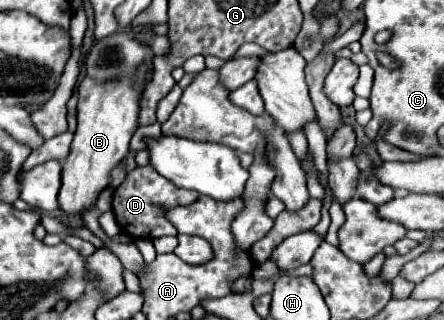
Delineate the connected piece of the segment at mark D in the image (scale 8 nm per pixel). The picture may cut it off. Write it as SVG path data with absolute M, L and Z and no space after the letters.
M150 164L148 166L138 166L132 170L132 174L126 176L126 180L114 190L114 200L112 200L112 210L116 216L116 222L120 230L132 238L160 238L160 236L176 236L177 230L160 214L162 208L172 208L172 206L188 206L198 200L198 194L194 190L184 190L168 182L164 176L160 176Z

